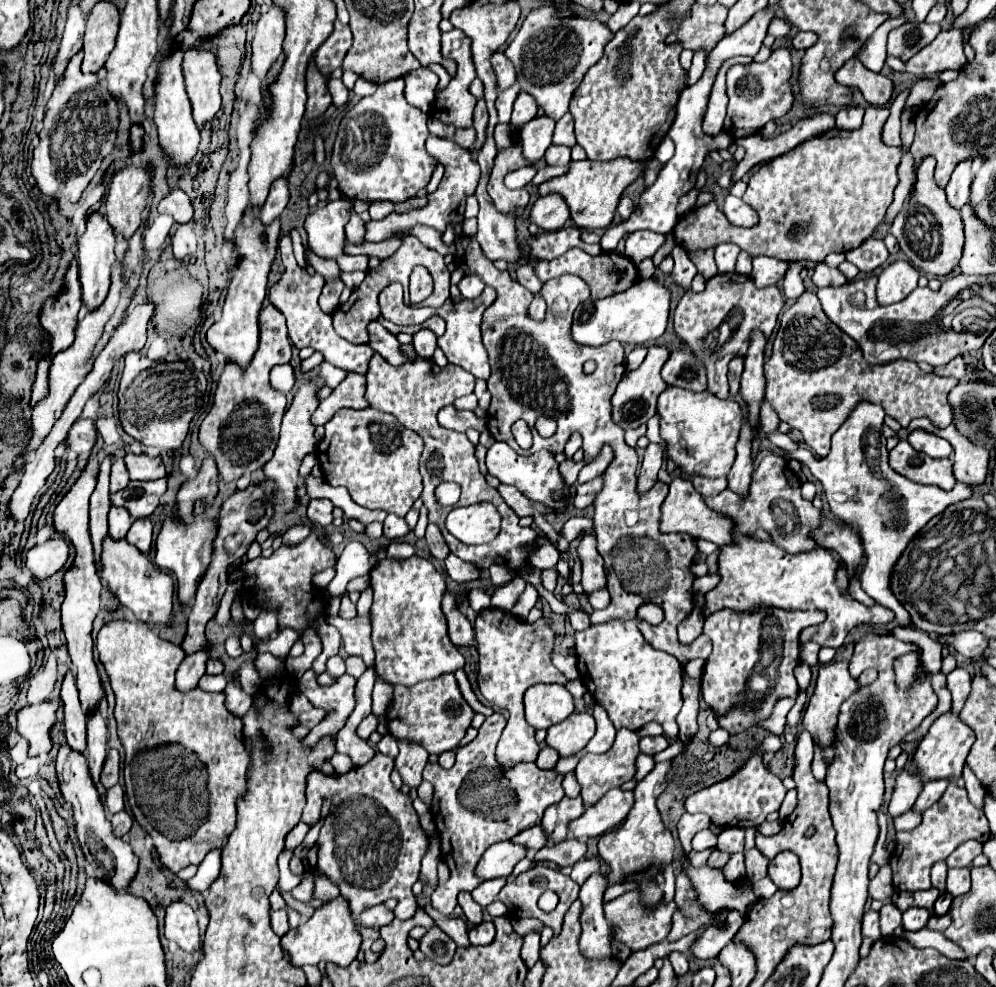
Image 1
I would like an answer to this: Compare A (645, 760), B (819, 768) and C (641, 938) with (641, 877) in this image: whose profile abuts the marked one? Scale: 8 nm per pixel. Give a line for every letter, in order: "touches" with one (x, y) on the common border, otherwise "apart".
A: touches (648, 773)
B: apart
C: touches (641, 896)

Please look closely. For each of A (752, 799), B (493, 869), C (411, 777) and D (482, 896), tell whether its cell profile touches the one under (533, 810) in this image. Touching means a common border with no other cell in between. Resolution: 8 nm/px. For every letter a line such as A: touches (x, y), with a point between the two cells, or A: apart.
A: apart
B: touches (483, 854)
C: touches (423, 770)
D: touches (477, 886)

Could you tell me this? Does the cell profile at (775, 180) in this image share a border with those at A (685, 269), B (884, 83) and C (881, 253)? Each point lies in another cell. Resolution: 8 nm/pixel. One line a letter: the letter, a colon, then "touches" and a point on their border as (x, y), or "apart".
A: touches (681, 247)
B: touches (878, 105)
C: touches (859, 246)

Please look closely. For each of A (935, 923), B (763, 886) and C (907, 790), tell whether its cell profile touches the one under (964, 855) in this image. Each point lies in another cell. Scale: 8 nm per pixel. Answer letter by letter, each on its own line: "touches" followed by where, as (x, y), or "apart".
A: apart
B: apart
C: apart

